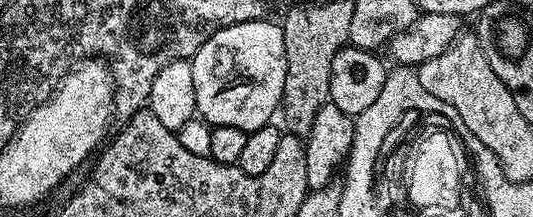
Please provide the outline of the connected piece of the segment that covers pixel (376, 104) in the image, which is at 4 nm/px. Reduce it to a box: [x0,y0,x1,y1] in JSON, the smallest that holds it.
[349,65,454,162]

